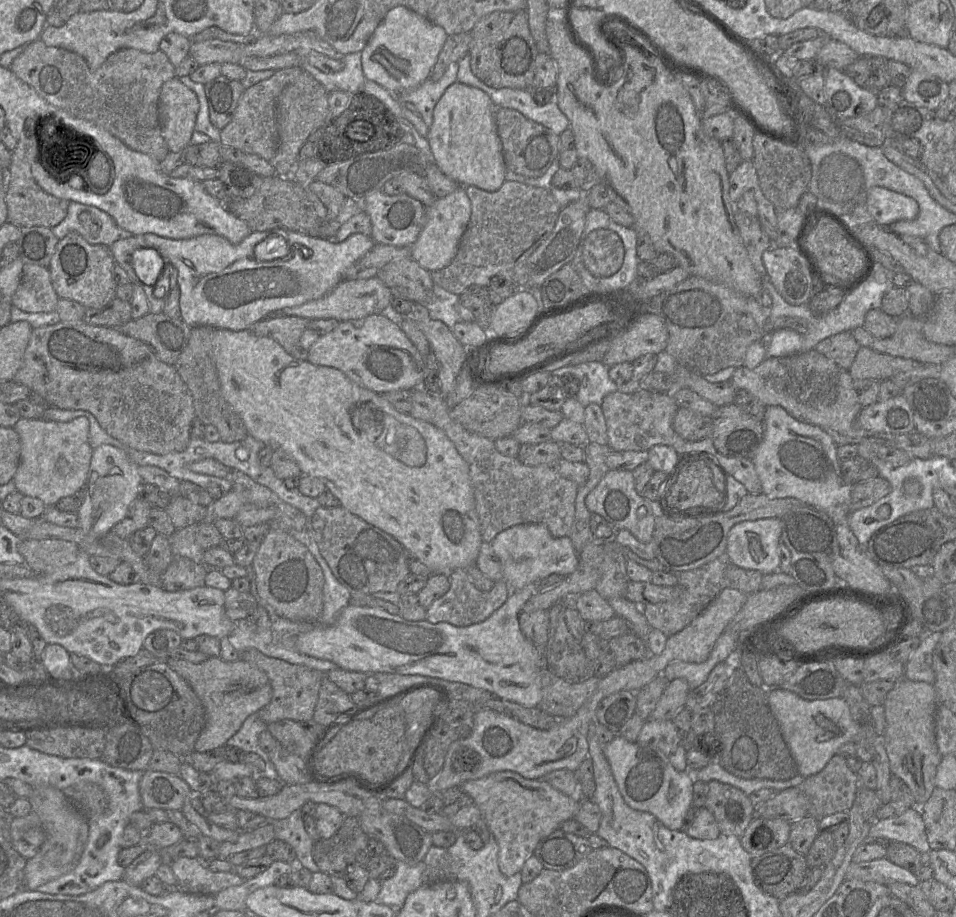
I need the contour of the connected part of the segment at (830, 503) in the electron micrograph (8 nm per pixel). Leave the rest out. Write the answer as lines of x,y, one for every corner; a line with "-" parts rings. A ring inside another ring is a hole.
767,406
764,420
764,436
753,463
762,485
762,493
770,498
796,498
815,510
826,513
833,521
841,550
856,550
859,542
848,524
849,502
853,485
847,482
840,469
837,445
821,428
799,422
780,406

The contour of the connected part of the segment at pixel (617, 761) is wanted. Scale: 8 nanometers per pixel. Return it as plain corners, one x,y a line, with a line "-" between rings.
619,734
612,742
603,744
602,749
625,802
635,810
654,815
666,828
680,831
692,806
692,772
677,771
660,750
629,742

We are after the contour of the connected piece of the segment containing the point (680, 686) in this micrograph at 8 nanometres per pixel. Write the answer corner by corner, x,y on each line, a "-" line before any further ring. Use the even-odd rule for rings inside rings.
676,678
670,681
649,719
672,720
685,707
689,691
690,688
685,679

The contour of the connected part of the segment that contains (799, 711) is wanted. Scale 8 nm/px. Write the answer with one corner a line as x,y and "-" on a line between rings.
779,687
767,688
770,708
780,726
783,739
789,748
789,751
796,762
798,775
806,778
820,772
829,760
837,753
837,750
845,743
861,744
869,749
872,754
872,763
876,770
876,793
882,804
891,802
890,778
892,776
887,752
881,740
876,737
867,737
864,732
860,731
853,721
849,707
841,697
829,698
826,700
806,700
797,694
781,689

